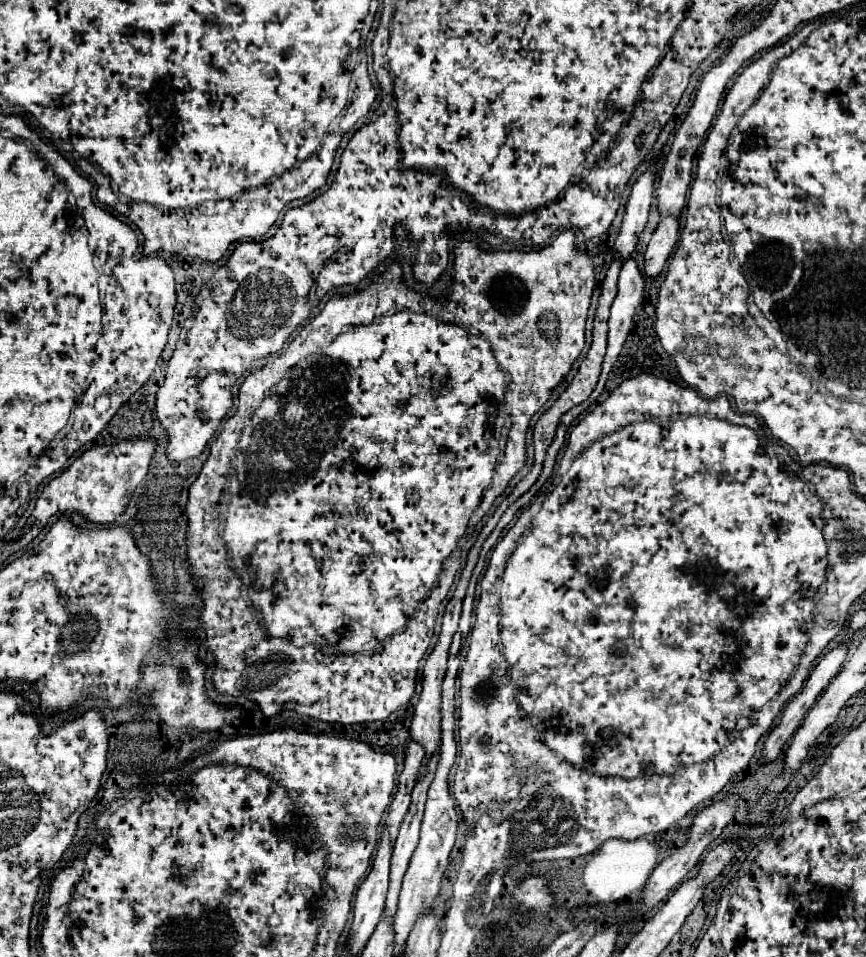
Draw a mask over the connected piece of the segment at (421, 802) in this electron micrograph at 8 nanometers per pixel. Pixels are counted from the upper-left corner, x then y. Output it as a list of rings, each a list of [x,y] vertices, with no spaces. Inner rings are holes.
[[[438,751],[430,759],[428,765],[428,775],[420,779],[412,791],[412,805],[406,813],[406,819],[400,825],[398,839],[394,843],[394,853],[392,853],[392,865],[390,865],[390,889],[388,889],[388,899],[386,899],[386,921],[390,923],[396,913],[396,903],[398,903],[398,893],[402,885],[402,877],[408,869],[410,857],[418,845],[418,833],[420,833],[420,821],[426,805],[426,793],[430,787],[430,779],[434,777],[434,765],[438,759]]]

